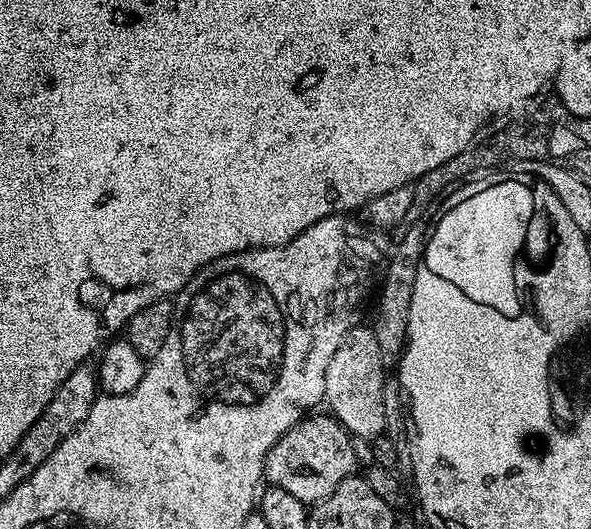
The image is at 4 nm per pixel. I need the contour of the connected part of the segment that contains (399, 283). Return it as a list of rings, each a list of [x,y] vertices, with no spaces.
[[[424,220],[417,221],[412,225],[410,231],[404,239],[395,242],[394,252],[386,266],[384,274],[384,284],[380,290],[378,306],[374,322],[371,321],[370,327],[376,336],[379,345],[383,367],[393,367],[400,359],[406,343],[406,332],[408,316],[411,312],[412,292],[415,290],[416,272],[418,265],[422,261],[422,254],[425,250],[428,237],[428,228]]]

